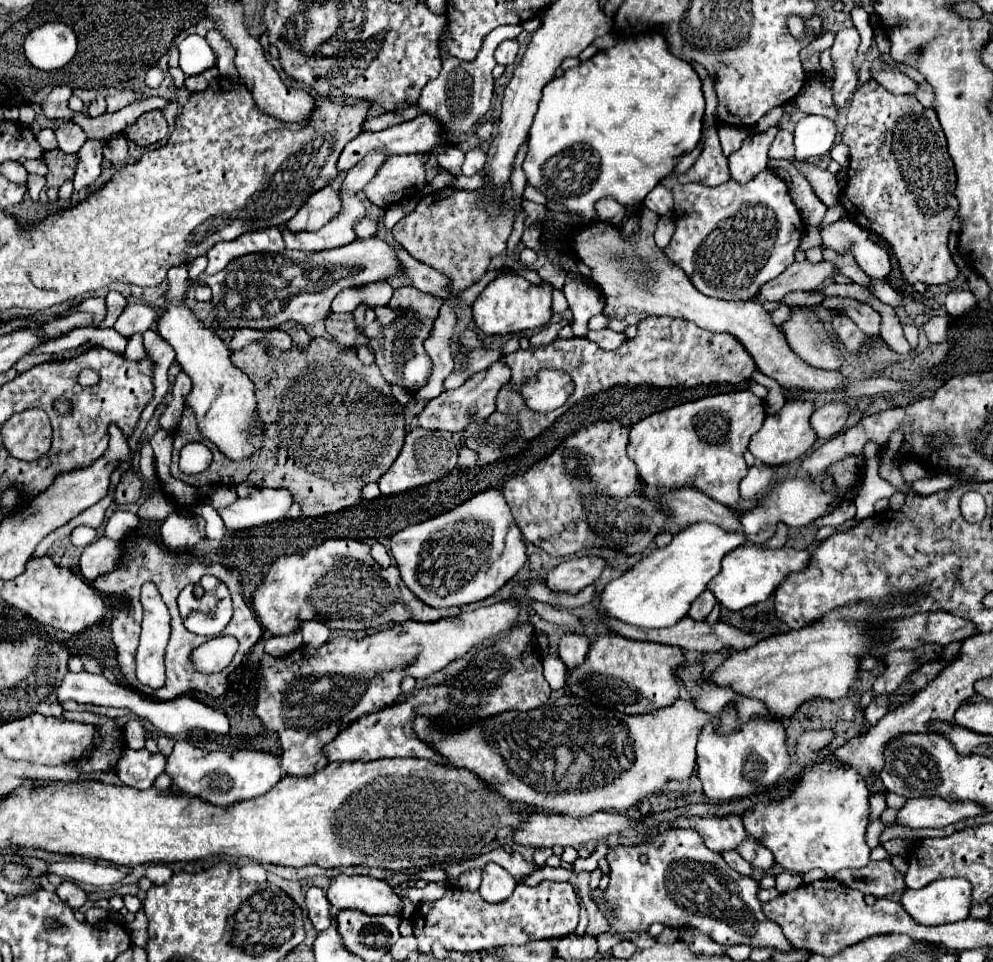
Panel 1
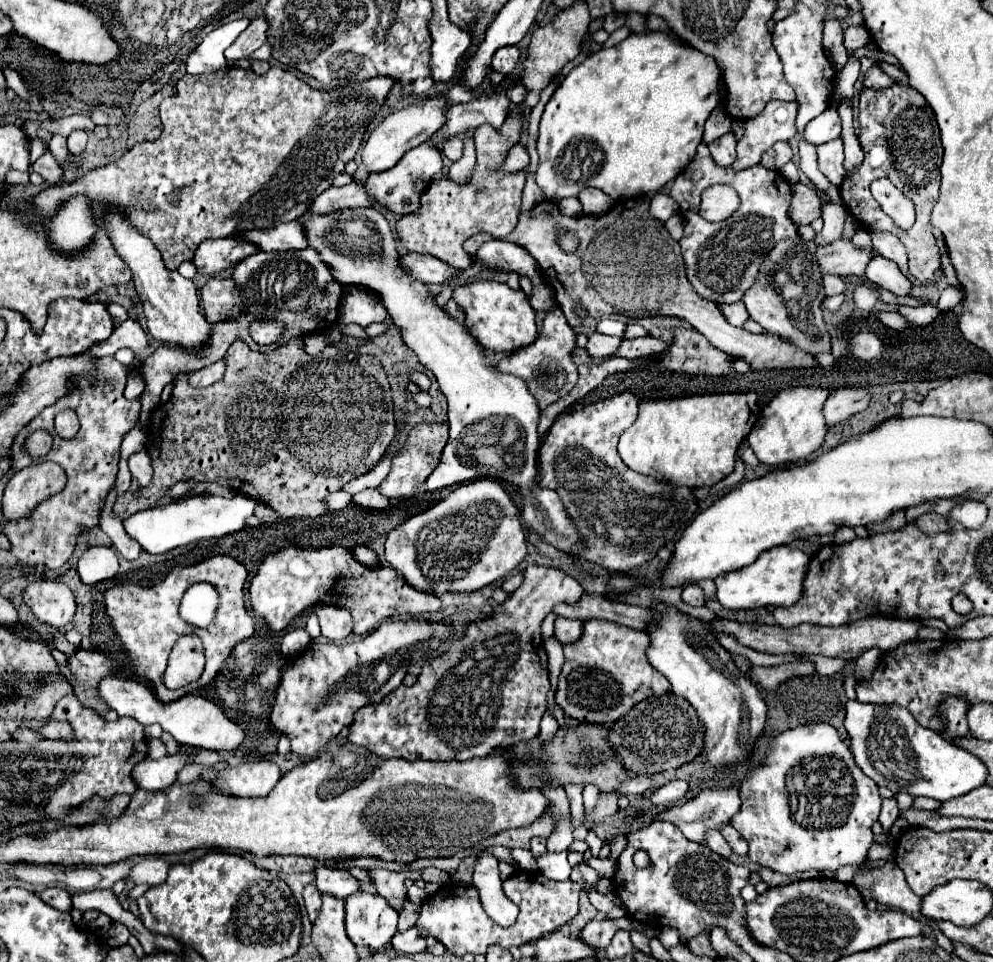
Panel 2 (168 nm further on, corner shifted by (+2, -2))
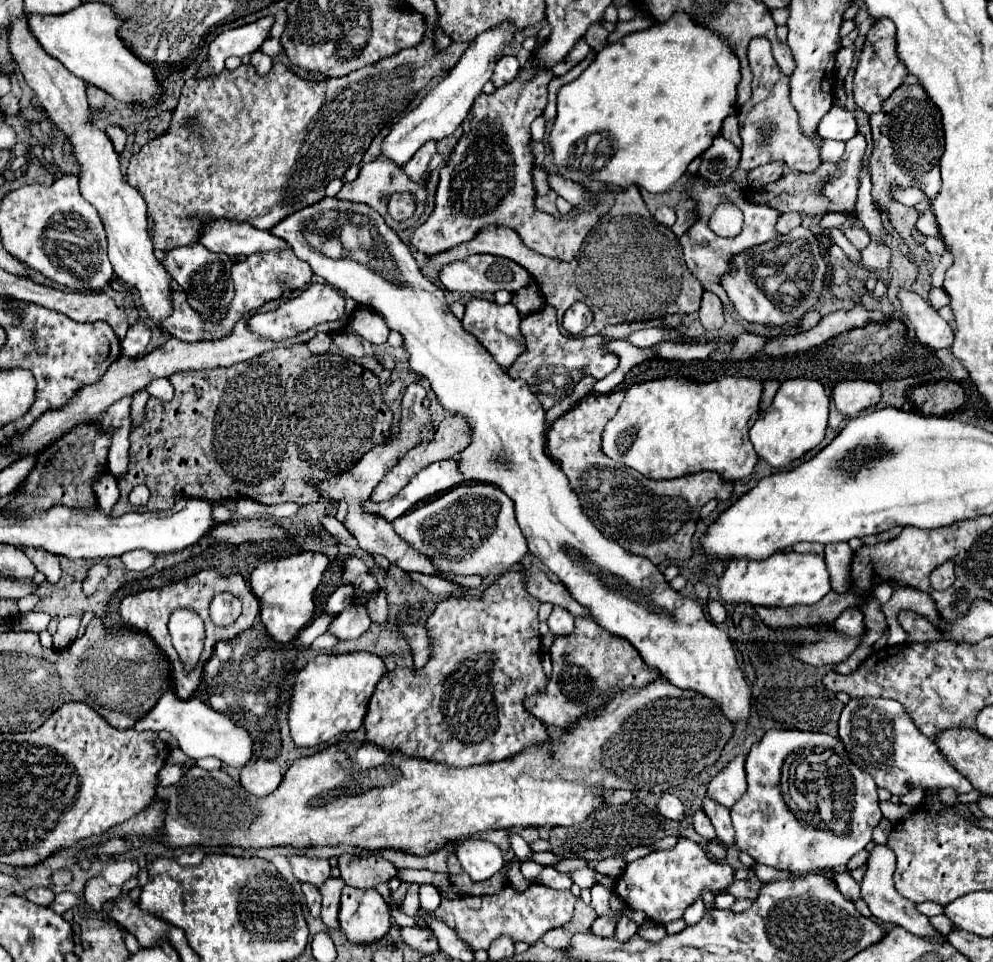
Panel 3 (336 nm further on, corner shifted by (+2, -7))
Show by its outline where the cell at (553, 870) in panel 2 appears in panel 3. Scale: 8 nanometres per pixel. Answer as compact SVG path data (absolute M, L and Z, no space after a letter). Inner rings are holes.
M513 834L513 836L509 838L509 842L511 842L511 848L513 848L515 856L517 856L521 862L525 862L525 860L533 860L533 850L531 850L531 846L525 844L523 838L521 838L519 834Z

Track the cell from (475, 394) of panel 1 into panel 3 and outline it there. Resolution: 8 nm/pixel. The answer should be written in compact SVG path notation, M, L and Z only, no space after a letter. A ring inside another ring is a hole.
M543 306L539 312L527 314L521 320L521 332L527 340L527 350L515 360L515 364L507 370L511 378L521 378L529 384L529 388L541 396L541 404L545 410L549 410L553 404L565 400L575 384L581 380L581 366L587 364L587 372L593 378L601 380L609 376L619 366L619 358L615 354L607 354L603 350L603 344L609 340L605 336L565 336L561 334L557 326L557 314L553 306Z

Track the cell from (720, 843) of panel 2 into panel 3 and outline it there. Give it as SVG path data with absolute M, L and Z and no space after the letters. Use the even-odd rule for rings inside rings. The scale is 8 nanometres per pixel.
M697 810L697 812L695 812L695 816L693 816L693 828L695 828L695 832L697 832L701 838L705 838L707 842L713 842L713 840L715 840L715 830L713 830L713 826L711 826L711 820L705 816L703 810Z

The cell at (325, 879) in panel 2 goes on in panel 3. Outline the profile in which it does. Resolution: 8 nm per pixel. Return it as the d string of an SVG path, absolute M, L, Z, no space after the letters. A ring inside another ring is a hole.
M293 856L289 858L293 866L293 874L301 882L309 882L313 886L323 886L331 878L331 866L327 860L307 858L307 856Z

